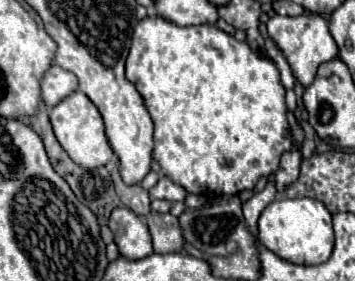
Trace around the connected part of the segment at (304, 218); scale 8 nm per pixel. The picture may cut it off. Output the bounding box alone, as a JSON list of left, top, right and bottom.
[258,198,334,264]

